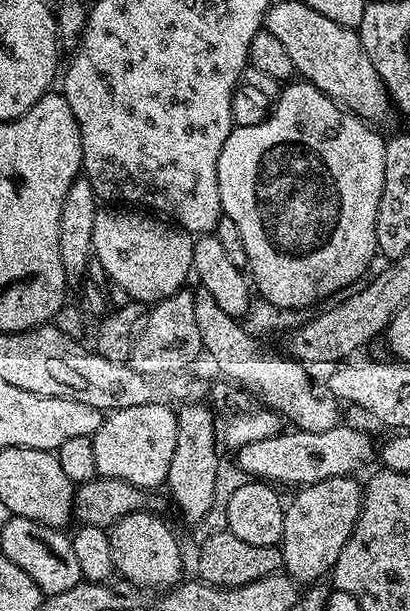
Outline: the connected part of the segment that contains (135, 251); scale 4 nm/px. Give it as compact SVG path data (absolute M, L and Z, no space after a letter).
M105 205L95 213L93 255L96 262L97 259L101 262L102 269L119 290L126 291L130 300L139 303L158 303L186 286L185 278L190 278L193 269L193 241L190 232L137 209Z

